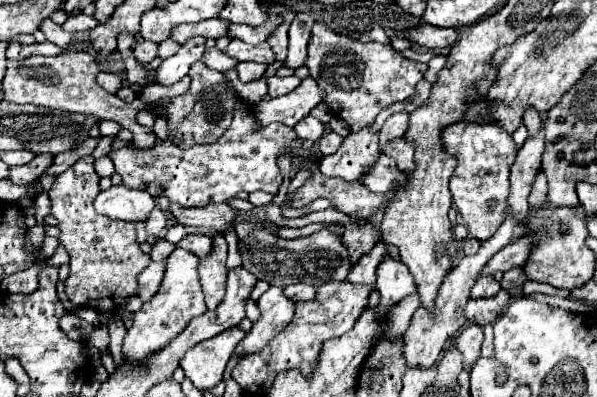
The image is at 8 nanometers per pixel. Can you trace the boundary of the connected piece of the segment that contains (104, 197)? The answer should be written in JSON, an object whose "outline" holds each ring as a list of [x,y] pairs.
{"outline":[[[118,184],[102,190],[94,200],[94,208],[98,214],[104,214],[108,218],[146,220],[154,208],[154,198],[144,190],[134,190]]]}

